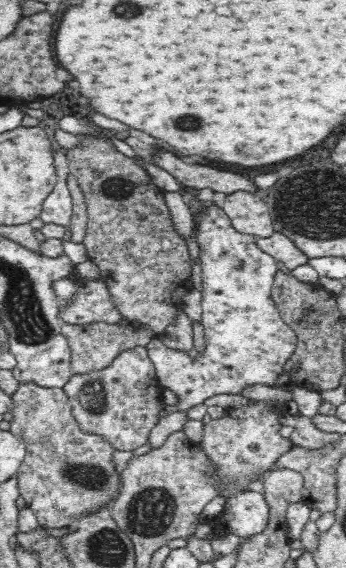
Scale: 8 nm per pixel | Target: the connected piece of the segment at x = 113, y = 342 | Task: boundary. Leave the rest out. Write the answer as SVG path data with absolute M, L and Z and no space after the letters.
M124 318L119 322L119 326L104 322L94 322L85 326L62 323L60 334L66 338L70 346L71 369L74 374L105 369L118 354L122 353L122 349L144 346L156 335L150 326Z

